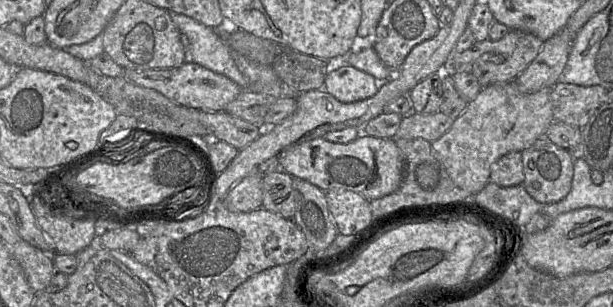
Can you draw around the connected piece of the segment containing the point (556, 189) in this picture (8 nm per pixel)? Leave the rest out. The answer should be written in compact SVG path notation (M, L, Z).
M542 137L521 153L524 170L522 185L532 198L540 203L550 204L568 195L574 175L574 158L567 150Z

